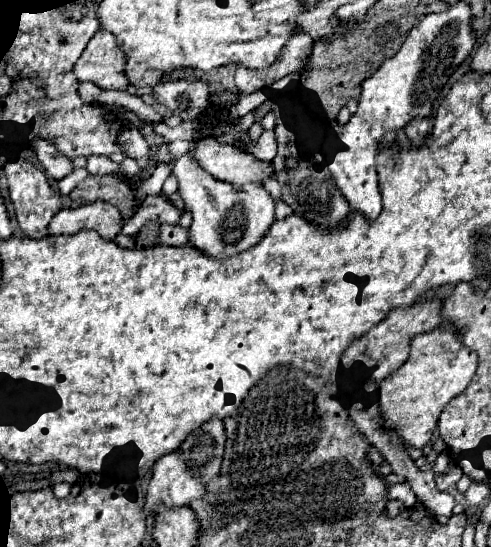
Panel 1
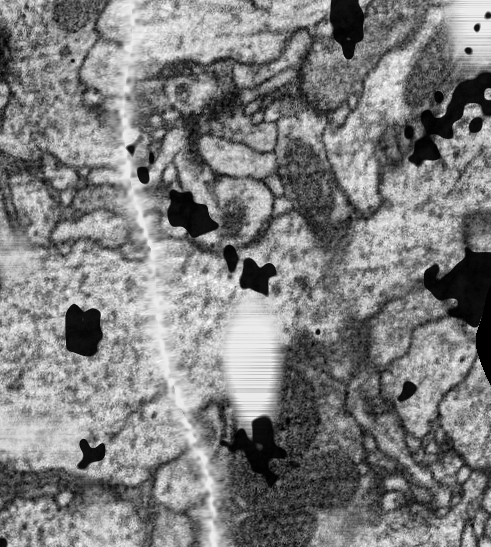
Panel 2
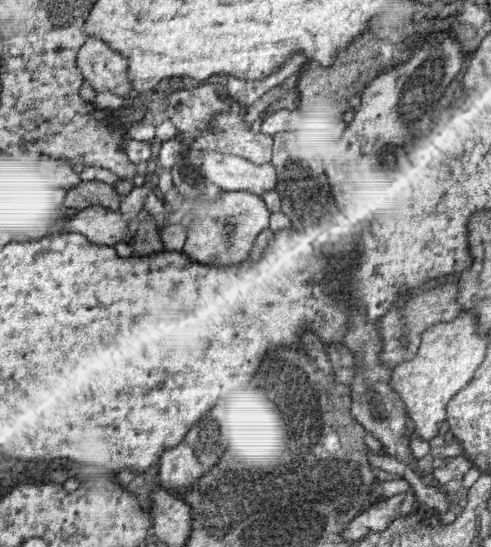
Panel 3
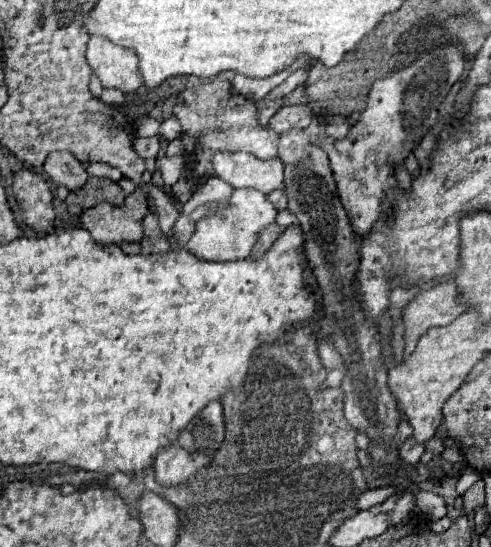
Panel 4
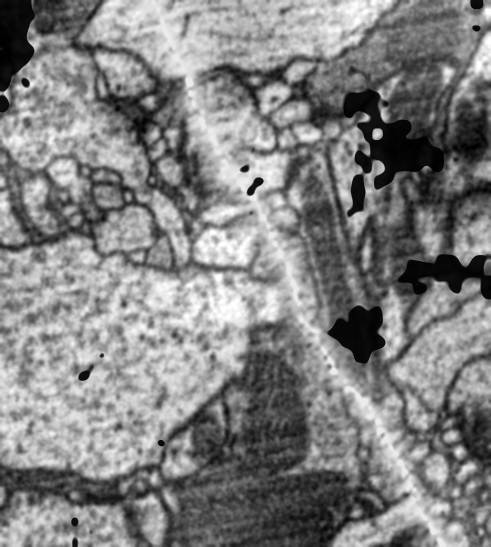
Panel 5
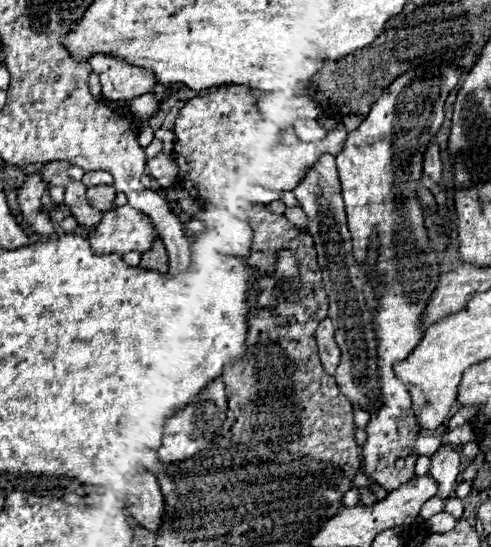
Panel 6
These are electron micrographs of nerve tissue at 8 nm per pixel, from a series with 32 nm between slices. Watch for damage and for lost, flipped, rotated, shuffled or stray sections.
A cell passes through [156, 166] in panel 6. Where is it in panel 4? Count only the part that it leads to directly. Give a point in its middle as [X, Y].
[170, 167]

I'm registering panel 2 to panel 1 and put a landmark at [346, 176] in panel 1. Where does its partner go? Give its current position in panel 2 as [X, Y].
[345, 168]

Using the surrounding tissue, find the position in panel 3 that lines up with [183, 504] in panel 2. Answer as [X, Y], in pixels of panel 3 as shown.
[187, 492]

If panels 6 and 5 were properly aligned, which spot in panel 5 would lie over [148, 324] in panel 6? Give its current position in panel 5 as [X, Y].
[153, 322]

